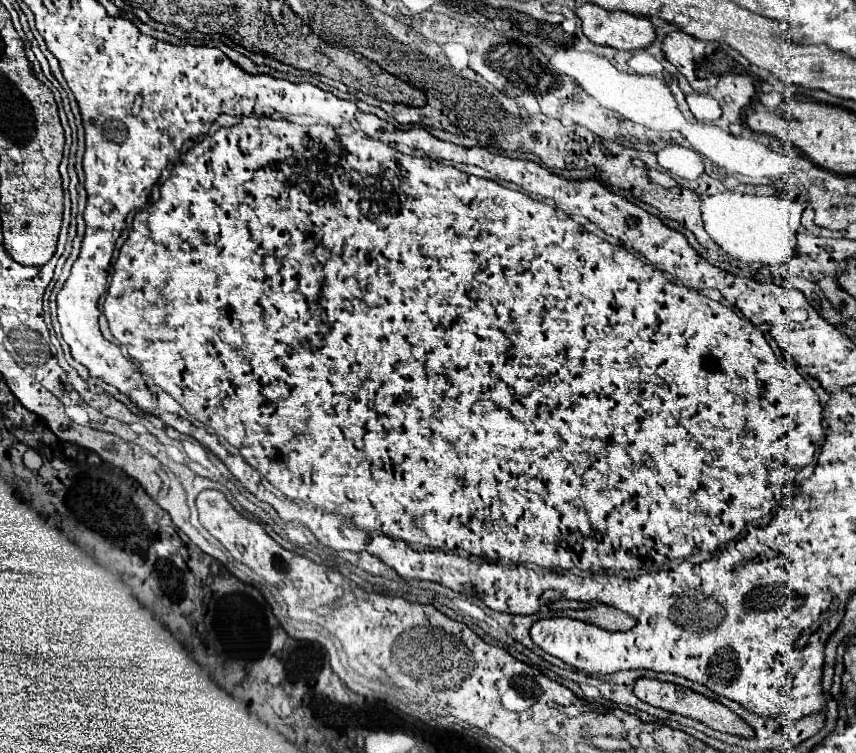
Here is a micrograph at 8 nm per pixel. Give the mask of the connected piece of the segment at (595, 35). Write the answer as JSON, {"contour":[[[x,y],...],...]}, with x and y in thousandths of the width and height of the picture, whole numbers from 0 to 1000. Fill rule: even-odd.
{"contour":[[[683,4],[672,12],[681,31],[681,44],[697,60],[723,68],[754,65],[765,54],[765,36],[756,23],[742,23],[728,15],[709,15],[700,7]]]}

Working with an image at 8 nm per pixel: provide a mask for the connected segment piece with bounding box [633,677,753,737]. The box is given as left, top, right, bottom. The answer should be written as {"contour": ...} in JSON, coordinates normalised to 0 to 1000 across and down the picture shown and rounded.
{"contour":[[[749,899],[749,902],[742,904],[739,918],[749,931],[756,931],[756,934],[761,934],[765,939],[772,939],[777,944],[784,944],[784,947],[793,947],[793,950],[821,958],[824,963],[828,963],[838,971],[847,971],[847,973],[856,973],[856,976],[866,976],[866,979],[877,979],[880,976],[880,968],[863,950],[859,950],[852,939],[847,939],[845,934],[840,934],[835,928],[828,928],[819,920],[812,920],[803,912],[796,912],[796,910],[789,910],[789,907],[777,907],[777,904],[770,904],[770,902]]]}

